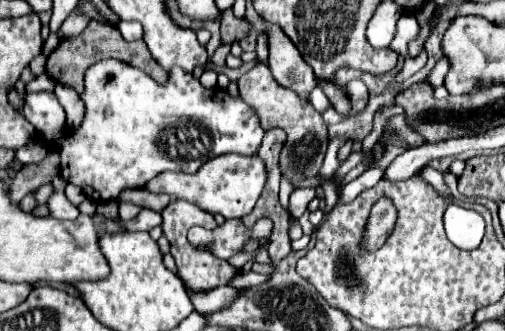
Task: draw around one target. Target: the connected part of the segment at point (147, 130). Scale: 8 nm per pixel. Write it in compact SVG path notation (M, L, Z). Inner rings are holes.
M108 58L108 60L100 60L96 62L94 66L90 66L86 70L86 90L82 94L82 100L86 104L86 116L82 120L82 126L78 130L72 130L62 142L56 142L54 148L56 152L60 154L60 176L70 182L70 184L76 184L80 186L86 196L94 202L108 202L108 200L114 200L120 190L124 188L142 188L148 180L152 180L154 176L158 176L160 172L166 172L166 170L174 170L174 172L186 172L186 174L192 174L192 172L198 172L202 168L202 164L208 162L208 158L216 158L216 156L222 156L222 154L228 154L228 152L234 152L234 154L246 154L246 156L254 156L262 144L262 136L264 136L264 130L260 128L258 124L258 118L256 114L252 112L252 108L248 104L242 102L242 98L232 98L226 90L220 90L220 88L202 88L202 84L188 72L184 72L182 68L174 68L170 72L170 80L166 84L158 84L156 80L152 80L148 74L144 74L140 68L134 68L126 62L120 62L120 60L114 60L114 58ZM166 134L168 134L168 140L178 140L178 154L174 154L170 158L168 154L168 142L166 142Z

